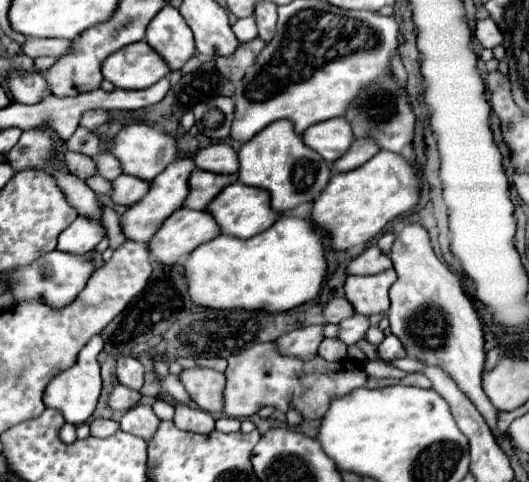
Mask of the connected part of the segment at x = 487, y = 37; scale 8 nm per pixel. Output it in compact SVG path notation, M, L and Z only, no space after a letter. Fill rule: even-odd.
M479 19L479 21L477 21L477 25L475 25L475 39L477 39L483 47L487 47L487 49L503 43L503 35L501 35L501 31L497 29L497 25L493 23L493 19Z

